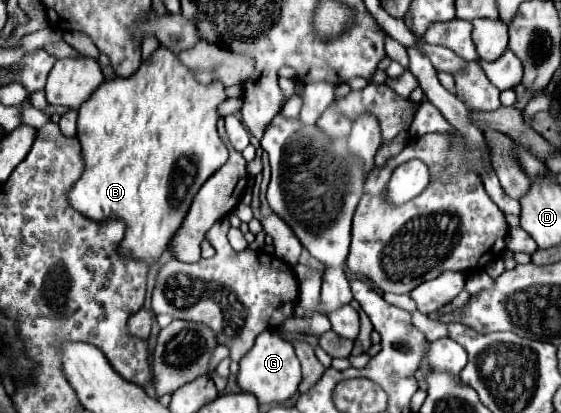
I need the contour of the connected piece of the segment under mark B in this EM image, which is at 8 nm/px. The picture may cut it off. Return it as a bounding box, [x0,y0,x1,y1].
[68,48,228,266]

